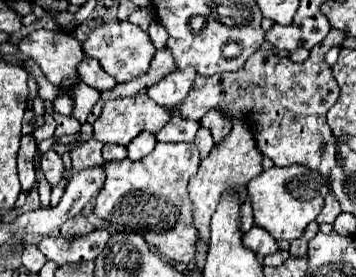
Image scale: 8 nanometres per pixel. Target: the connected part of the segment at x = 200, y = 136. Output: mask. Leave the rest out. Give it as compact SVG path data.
M200 127L200 129L198 129L194 143L196 143L198 151L200 151L200 159L206 159L206 155L208 155L208 153L212 151L212 147L214 147L214 141L212 141L210 131L206 131L204 127Z

